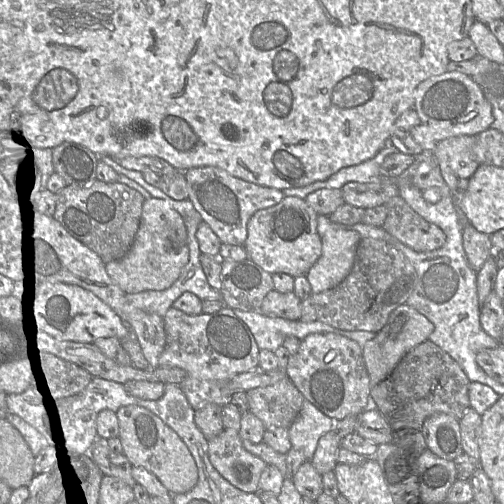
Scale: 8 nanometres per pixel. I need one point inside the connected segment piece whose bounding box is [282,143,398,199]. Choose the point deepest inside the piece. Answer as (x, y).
(368, 171)

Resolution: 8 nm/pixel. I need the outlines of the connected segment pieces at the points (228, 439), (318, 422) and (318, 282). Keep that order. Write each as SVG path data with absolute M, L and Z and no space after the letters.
M224 429L208 440L208 456L219 474L247 493L259 492L259 480L267 466L261 458L243 447L239 432Z
M305 399L298 416L288 428L292 447L311 461L320 437L333 430L334 421Z
M331 229L321 236L322 254L306 273L312 293L330 290L346 278L361 239L359 232L348 229Z

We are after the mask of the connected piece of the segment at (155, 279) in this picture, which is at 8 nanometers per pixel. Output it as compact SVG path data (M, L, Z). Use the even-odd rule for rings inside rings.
M151 197L143 202L140 225L131 248L124 257L105 266L114 283L126 294L134 294L168 289L188 260L188 235L183 217L166 201Z

